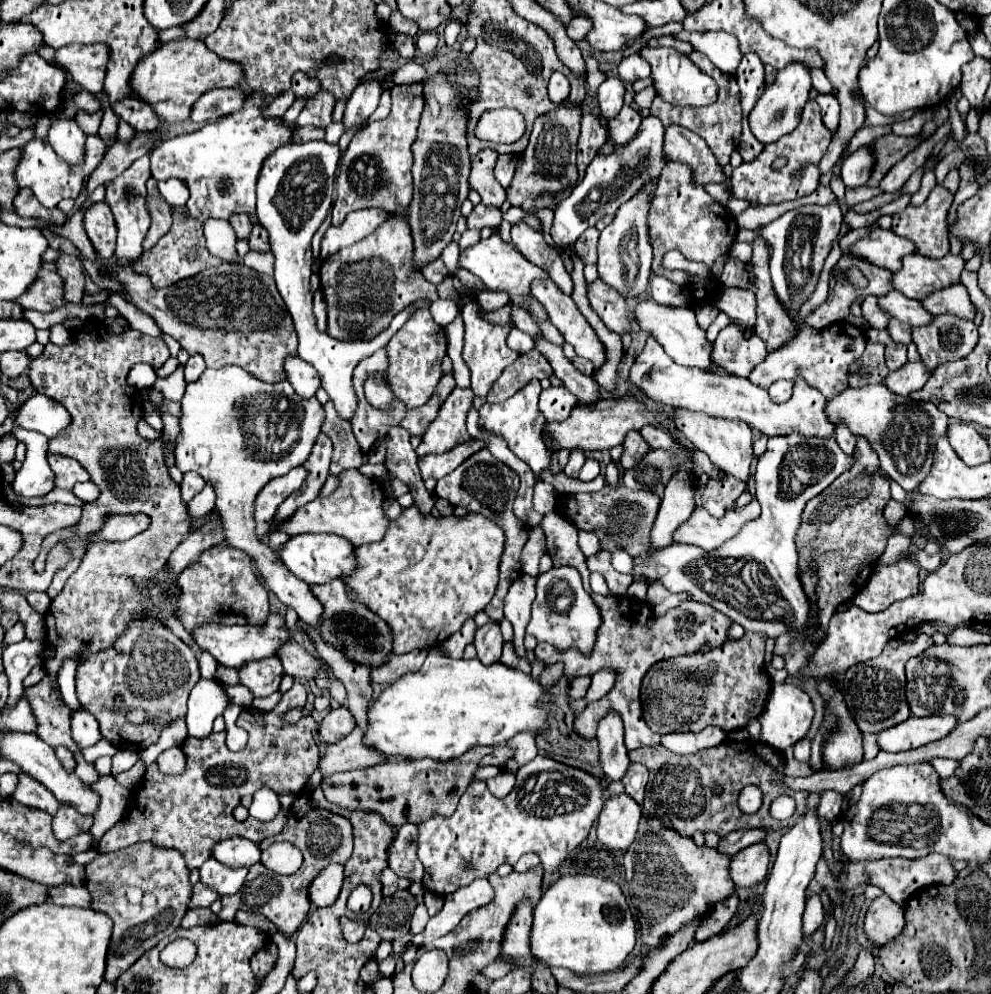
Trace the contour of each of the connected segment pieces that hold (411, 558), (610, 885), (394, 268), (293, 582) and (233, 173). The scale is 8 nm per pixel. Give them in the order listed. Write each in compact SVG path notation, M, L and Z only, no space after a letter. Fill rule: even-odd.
M411 505L389 523L383 541L355 547L357 569L353 569L349 577L343 577L343 581L349 589L349 599L363 601L363 605L367 605L389 625L389 629L393 629L395 655L409 653L413 649L431 649L445 643L469 617L483 611L491 601L499 581L503 541L503 529L479 513L469 513L465 517L433 517L419 513L417 505Z
M566 875L547 887L533 909L531 955L537 963L565 967L577 975L619 969L637 941L635 921L617 883L595 875Z
M395 213L389 215L371 235L363 237L361 241L353 243L351 247L339 249L335 255L329 255L323 259L319 277L321 277L321 289L325 293L327 301L327 313L329 313L329 329L327 333L335 339L341 341L353 341L353 339L373 339L381 331L385 331L391 323L391 319L409 307L417 299L429 299L431 303L439 299L437 287L429 283L419 271L413 271L411 265L413 259L413 239L411 239L411 229L405 221L403 215Z
M221 367L221 369L205 369L203 375L187 385L185 395L181 399L181 433L175 441L175 465L187 473L195 471L199 473L207 483L213 485L213 491L217 493L215 509L221 515L221 523L225 529L225 541L251 555L251 559L257 565L257 573L265 587L273 591L281 603L287 607L293 607L299 615L299 619L311 627L319 627L323 605L317 601L317 597L311 593L311 587L301 581L299 577L293 577L285 565L281 565L281 559L271 551L263 541L255 537L255 521L253 521L253 499L257 493L275 477L281 477L289 473L289 469L303 465L305 459L311 453L311 447L315 439L321 433L323 425L323 407L321 403L313 399L301 399L289 385L289 381L279 383L263 383L243 371L241 367ZM259 393L269 393L273 397L273 405L289 405L289 427L295 427L297 441L285 449L285 443L279 443L283 439L275 437L275 451L281 455L261 453L259 443L255 443L253 435L243 433L239 413L243 411L243 403L259 397Z
M247 105L241 111L221 117L217 121L207 123L199 131L177 135L173 139L161 141L153 151L151 151L151 175L155 181L163 181L169 177L179 177L181 181L187 183L191 197L185 203L187 215L197 219L197 221L207 221L211 217L215 219L229 219L231 213L255 213L255 187L257 187L257 177L261 171L261 163L265 157L275 151L277 147L289 143L293 129L289 125L283 125L281 119L263 119L261 111L265 105Z

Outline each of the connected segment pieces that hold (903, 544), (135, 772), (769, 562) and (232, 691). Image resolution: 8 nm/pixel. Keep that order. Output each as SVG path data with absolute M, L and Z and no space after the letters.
M893 533L893 535L889 537L887 549L885 549L885 553L879 557L879 561L889 563L889 561L891 561L891 557L895 557L895 559L897 559L901 553L907 553L907 551L909 551L909 545L911 545L911 539L909 539L907 535Z
M139 761L139 763L135 763L131 769L127 769L127 771L121 771L119 775L115 775L115 779L117 779L117 783L121 783L123 787L127 787L127 789L133 789L137 783L141 783L141 779L143 779L143 773L145 773L145 765Z
M771 437L769 439L769 445L767 445L767 451L765 455L757 461L757 473L755 473L755 481L757 481L757 501L761 503L761 515L753 521L747 521L743 527L741 527L741 533L737 533L737 537L725 541L725 545L713 549L713 551L703 551L701 547L695 547L695 545L685 545L685 543L673 543L673 545L667 545L665 549L649 549L647 553L639 555L633 559L633 579L637 581L645 581L647 585L651 585L653 581L659 581L667 591L671 593L685 593L689 599L695 599L699 603L707 603L711 607L715 607L717 611L725 613L733 623L741 625L745 631L753 631L753 633L763 633L765 637L769 639L777 639L779 635L789 635L793 639L809 639L815 647L819 647L825 639L825 629L819 625L819 621L811 615L811 605L809 605L809 597L805 597L805 591L803 591L803 585L801 585L801 579L799 579L799 567L797 567L797 547L795 547L795 533L799 529L799 523L801 523L801 513L803 513L803 507L807 503L807 499L815 497L817 493L821 493L827 485L831 485L845 469L849 469L853 465L853 457L851 455L845 455L837 441L833 437Z
M221 683L221 687L223 687L223 691L225 691L225 695L227 695L227 699L229 699L229 703L233 703L233 705L241 705L241 707L251 707L251 701L253 701L253 695L249 693L249 689L247 687L243 687L243 685L225 685L225 683Z

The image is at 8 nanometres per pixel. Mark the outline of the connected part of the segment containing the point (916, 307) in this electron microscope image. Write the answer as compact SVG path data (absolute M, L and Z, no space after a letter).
M889 291L889 293L881 295L881 297L877 299L877 305L879 305L881 311L889 313L891 317L895 317L895 319L911 325L911 327L927 325L927 323L931 323L931 319L933 319L933 315L927 313L927 311L921 307L919 301L909 299L909 297L905 297L905 295L897 293L897 291Z

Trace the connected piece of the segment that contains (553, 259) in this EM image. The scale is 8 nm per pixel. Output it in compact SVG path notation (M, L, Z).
M519 221L511 227L511 237L513 237L513 245L527 261L533 261L533 265L545 269L549 273L549 279L553 279L563 293L567 295L573 293L573 281L563 267L561 255L557 253L557 249L553 249L553 245L545 241L541 231Z

